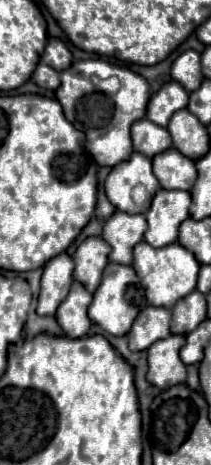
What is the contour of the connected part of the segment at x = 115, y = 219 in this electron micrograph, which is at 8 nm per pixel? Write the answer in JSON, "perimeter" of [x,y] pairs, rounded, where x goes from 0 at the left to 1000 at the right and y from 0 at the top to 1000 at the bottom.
{"perimeter":[[[550,452],[493,482],[483,512],[521,525],[521,563],[616,568],[626,533],[682,512],[692,469],[673,460],[607,460]]]}

